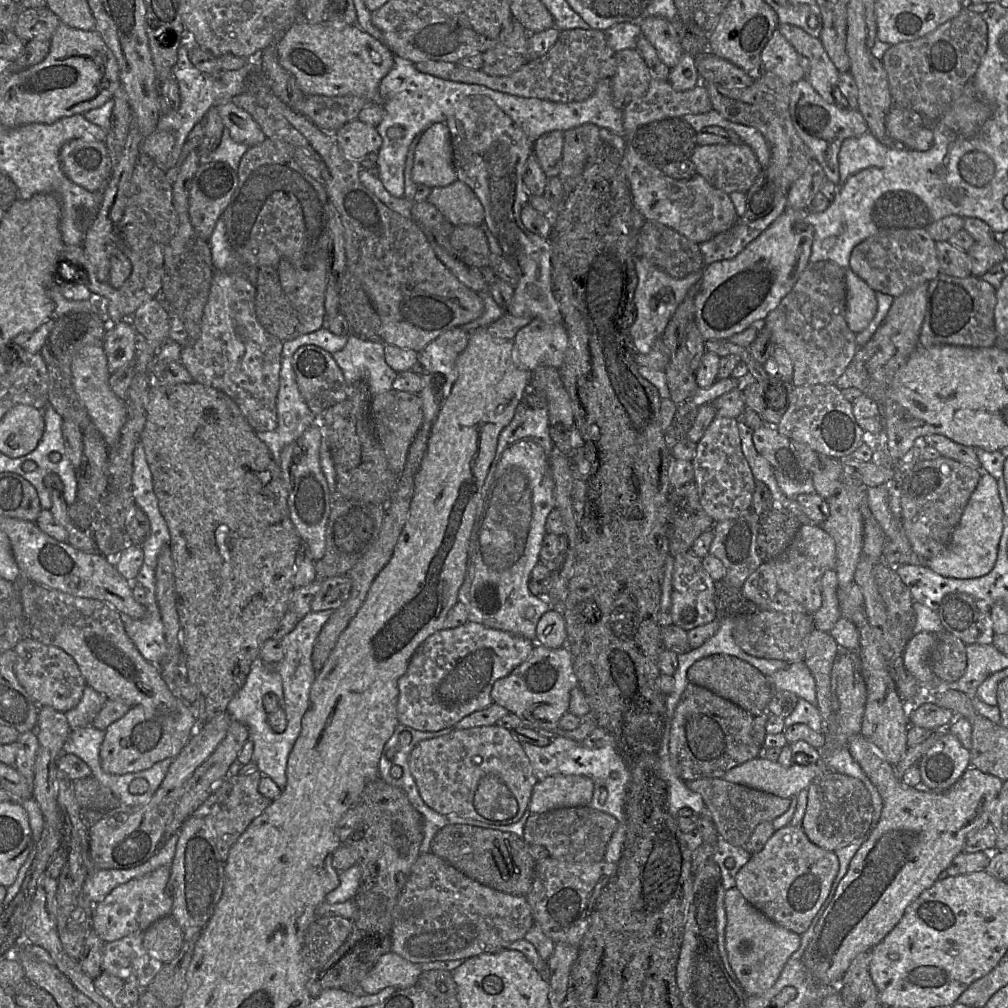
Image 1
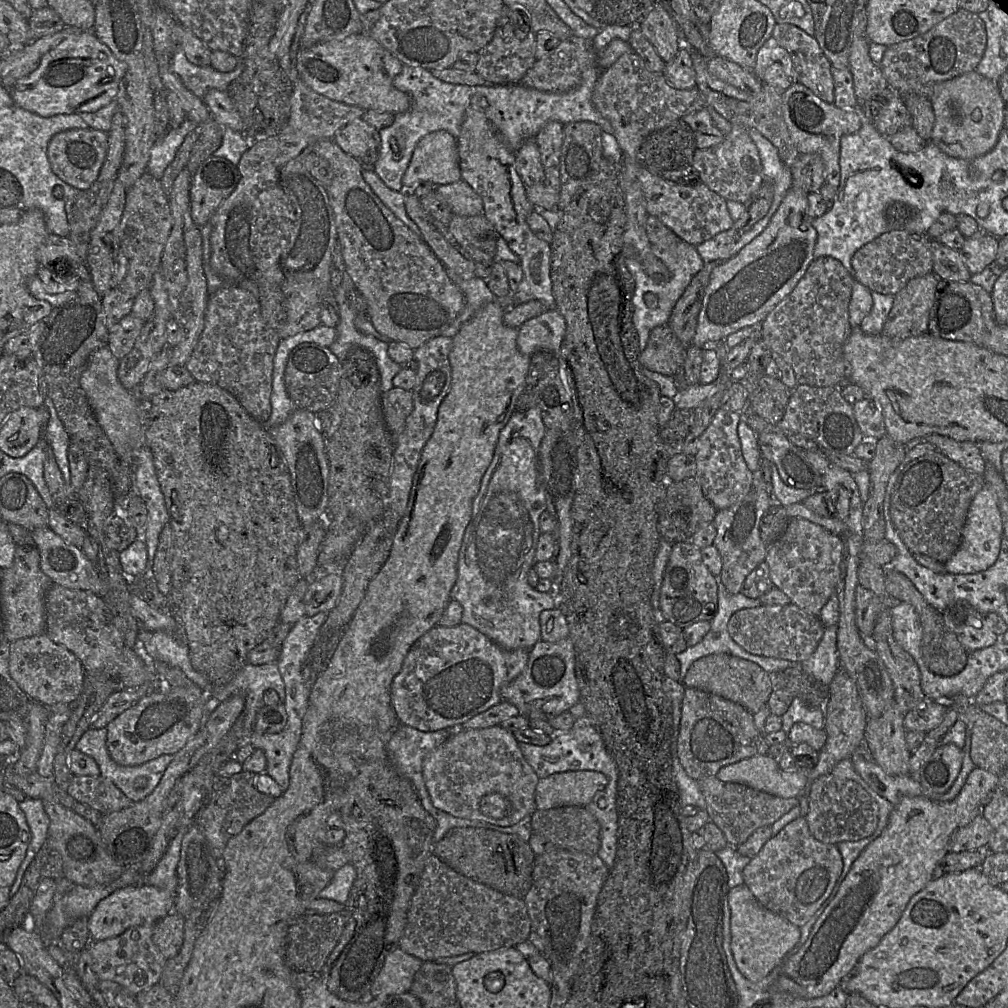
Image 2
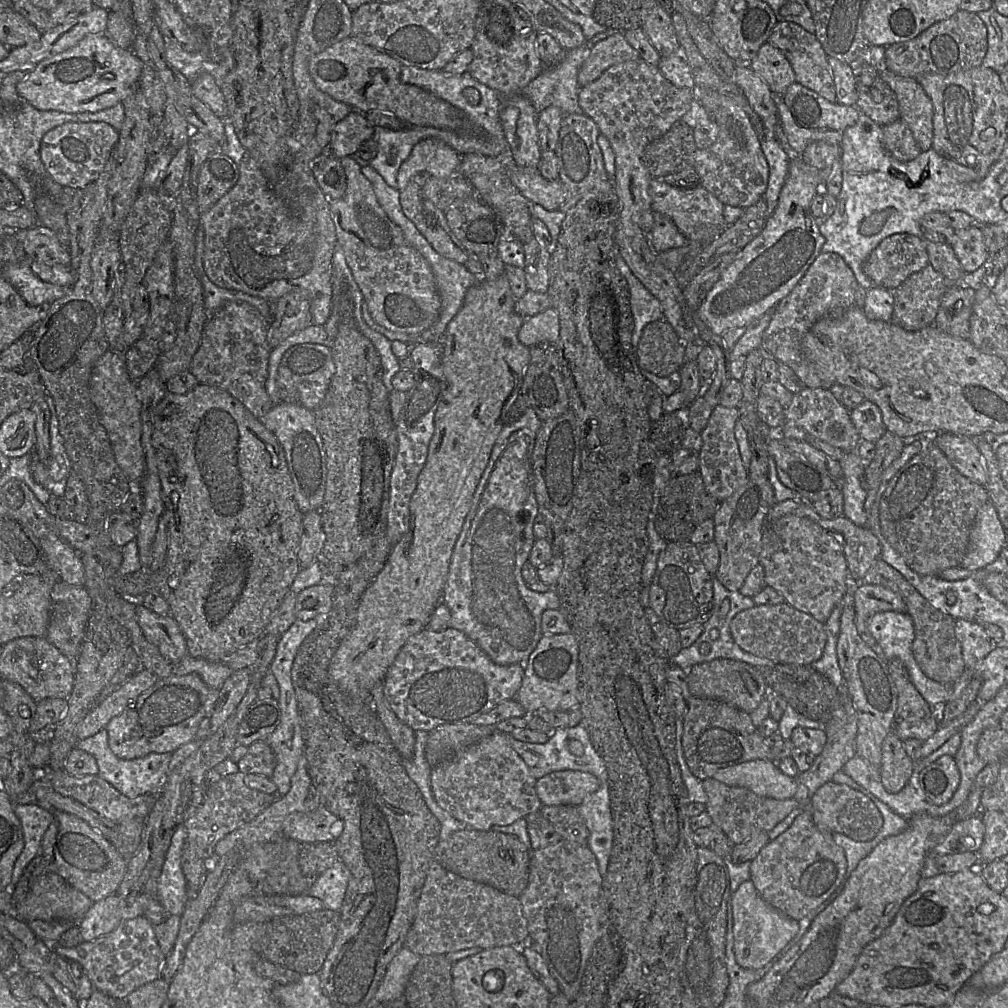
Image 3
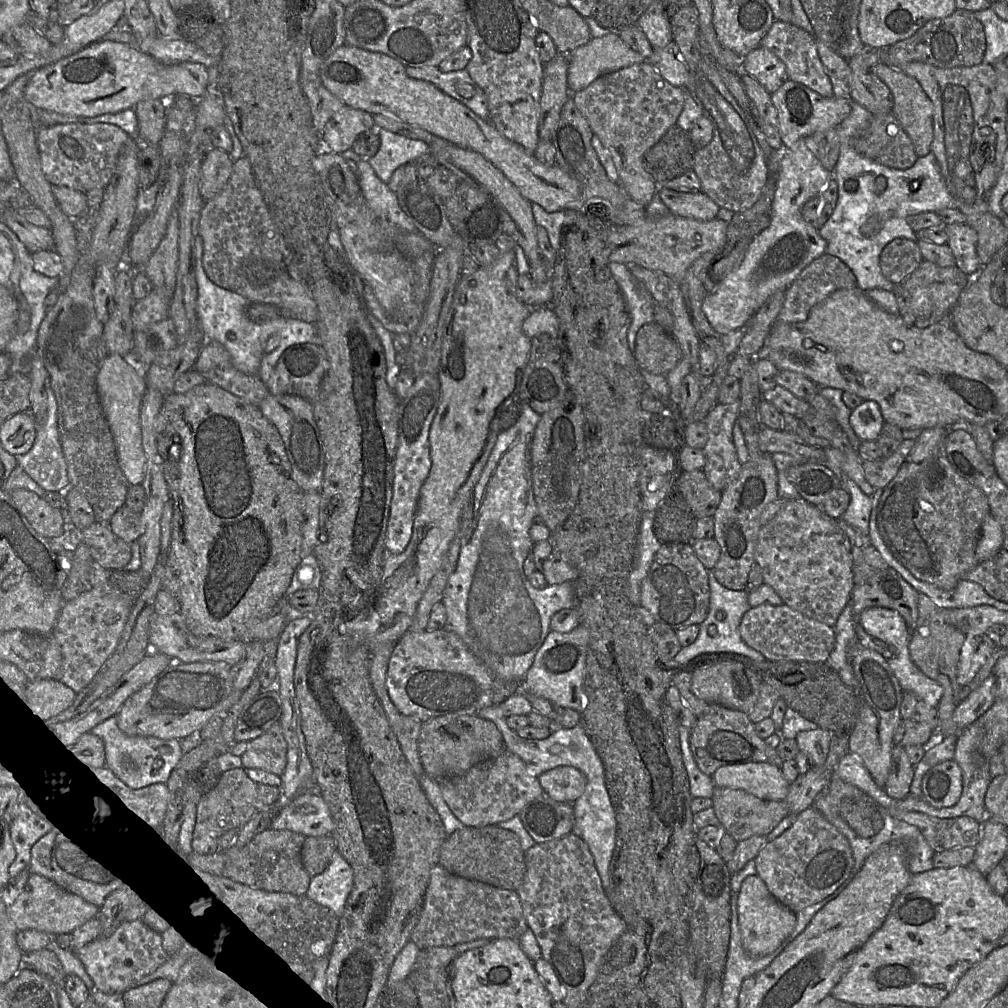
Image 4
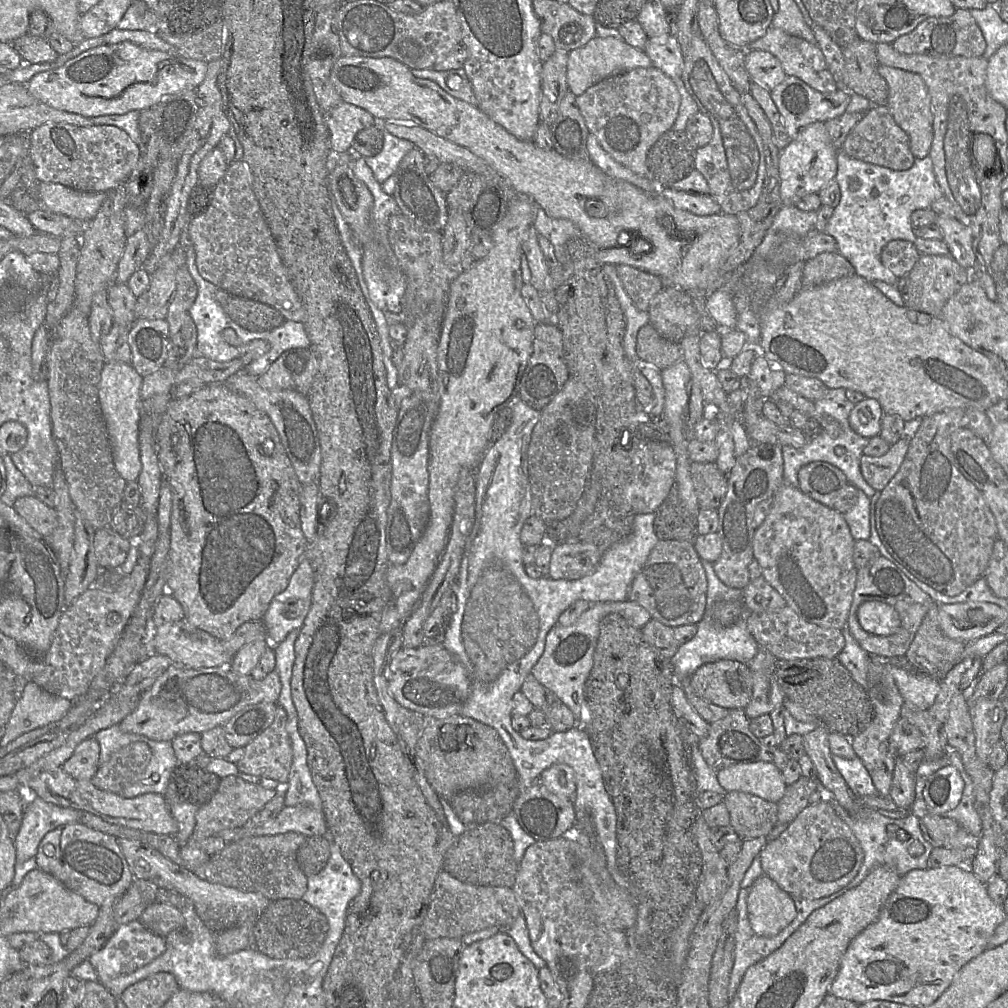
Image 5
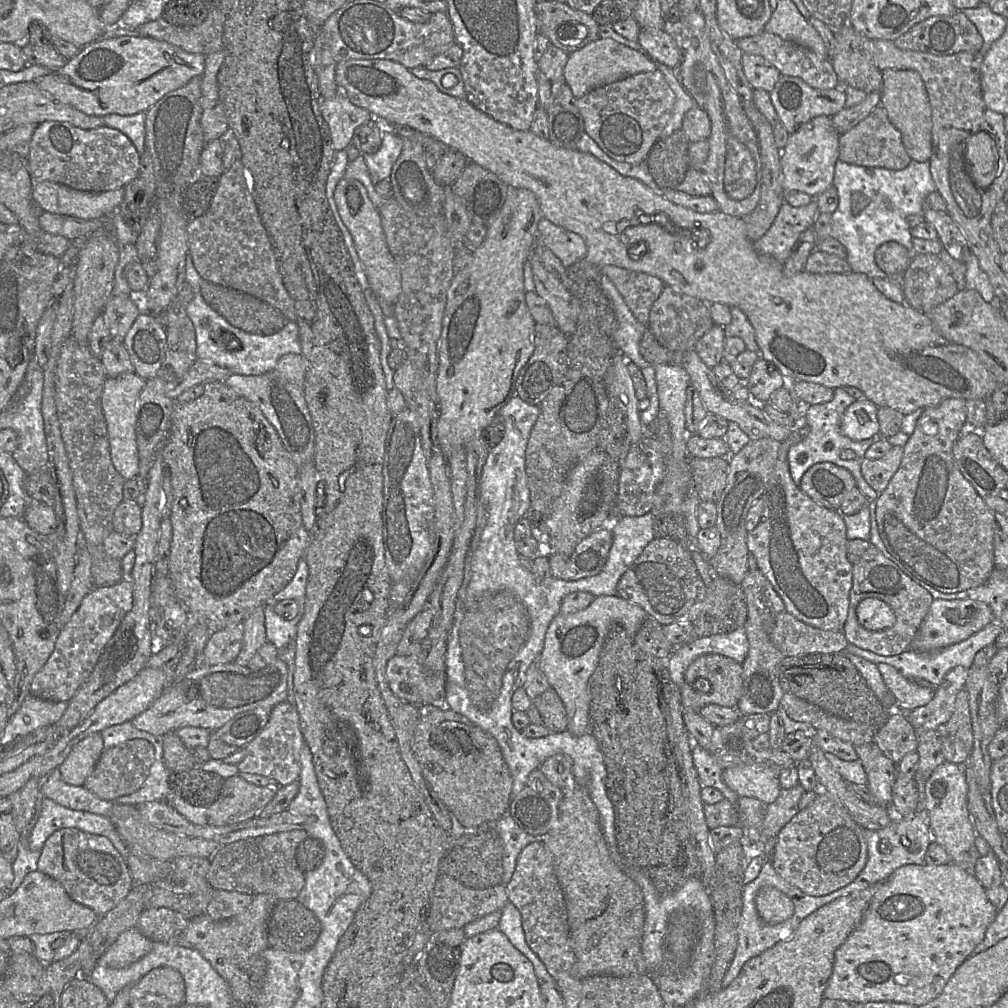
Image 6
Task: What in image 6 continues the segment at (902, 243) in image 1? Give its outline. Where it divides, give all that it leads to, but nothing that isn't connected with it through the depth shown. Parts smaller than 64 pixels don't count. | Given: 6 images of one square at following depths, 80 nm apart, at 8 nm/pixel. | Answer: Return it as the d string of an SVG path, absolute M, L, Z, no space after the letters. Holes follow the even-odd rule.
M888 241L875 251L875 262L890 278L900 278L908 268L913 254L900 243Z

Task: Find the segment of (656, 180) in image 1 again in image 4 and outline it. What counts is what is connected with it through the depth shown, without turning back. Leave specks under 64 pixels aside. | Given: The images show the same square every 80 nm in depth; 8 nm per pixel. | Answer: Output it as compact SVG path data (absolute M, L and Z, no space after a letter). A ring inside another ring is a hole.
M659 186L657 196L668 210L678 216L700 221L717 218L720 207L703 191L682 192Z

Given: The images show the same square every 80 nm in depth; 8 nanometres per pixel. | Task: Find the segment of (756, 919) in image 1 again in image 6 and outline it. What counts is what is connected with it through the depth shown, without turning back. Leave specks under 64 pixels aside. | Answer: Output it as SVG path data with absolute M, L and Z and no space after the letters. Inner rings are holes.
M772 886L759 889L755 897L755 908L760 919L770 925L784 922L794 912L792 900Z

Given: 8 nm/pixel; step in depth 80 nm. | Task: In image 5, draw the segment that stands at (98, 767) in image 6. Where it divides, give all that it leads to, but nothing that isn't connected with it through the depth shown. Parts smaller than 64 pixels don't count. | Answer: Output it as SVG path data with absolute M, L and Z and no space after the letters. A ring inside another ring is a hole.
M133 742L114 752L89 780L97 788L119 795L123 789L141 780L150 759L148 744Z

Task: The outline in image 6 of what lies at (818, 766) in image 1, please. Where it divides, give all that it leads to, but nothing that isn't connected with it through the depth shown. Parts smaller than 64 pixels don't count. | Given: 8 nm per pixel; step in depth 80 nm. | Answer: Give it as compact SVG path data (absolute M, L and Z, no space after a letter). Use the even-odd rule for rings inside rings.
M758 764L727 767L722 779L738 796L754 797L765 804L774 802L781 791L779 774Z

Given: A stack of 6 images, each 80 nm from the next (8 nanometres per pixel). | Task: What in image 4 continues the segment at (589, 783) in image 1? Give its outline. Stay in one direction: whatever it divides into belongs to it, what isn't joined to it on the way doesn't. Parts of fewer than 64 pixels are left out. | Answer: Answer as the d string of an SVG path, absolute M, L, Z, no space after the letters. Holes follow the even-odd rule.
M569 766L551 769L538 778L545 794L557 802L574 803L584 792L587 778L579 770Z

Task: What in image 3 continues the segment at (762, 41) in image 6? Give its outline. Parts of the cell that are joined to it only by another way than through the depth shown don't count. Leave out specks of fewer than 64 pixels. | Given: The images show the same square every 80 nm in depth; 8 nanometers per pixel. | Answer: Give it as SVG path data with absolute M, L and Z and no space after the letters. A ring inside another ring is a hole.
M778 21L768 38L768 42L778 48L787 58L794 71L795 82L816 92L831 103L836 102L836 89L828 63L829 56L814 34L809 33L796 23Z

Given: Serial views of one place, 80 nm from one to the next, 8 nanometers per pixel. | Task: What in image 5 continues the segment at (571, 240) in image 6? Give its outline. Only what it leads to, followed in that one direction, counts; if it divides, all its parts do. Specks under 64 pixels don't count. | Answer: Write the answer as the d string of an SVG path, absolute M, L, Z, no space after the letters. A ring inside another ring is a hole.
M537 208L537 215L534 222L538 236L547 238L554 247L559 263L564 263L564 247L566 242L583 235L571 221L567 219L551 218L541 208Z

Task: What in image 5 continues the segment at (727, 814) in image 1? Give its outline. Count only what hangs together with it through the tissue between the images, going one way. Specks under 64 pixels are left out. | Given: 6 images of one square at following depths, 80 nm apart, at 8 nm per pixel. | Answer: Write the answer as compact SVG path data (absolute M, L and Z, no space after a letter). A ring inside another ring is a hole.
M728 791L723 795L730 815L730 826L742 840L767 837L777 824L777 804L759 796Z

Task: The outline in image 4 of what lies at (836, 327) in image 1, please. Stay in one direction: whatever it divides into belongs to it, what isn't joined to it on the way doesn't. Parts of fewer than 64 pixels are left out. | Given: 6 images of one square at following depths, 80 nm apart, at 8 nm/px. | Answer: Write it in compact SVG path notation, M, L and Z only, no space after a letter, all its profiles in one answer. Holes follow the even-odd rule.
M824 253L810 263L788 287L776 322L787 324L803 322L816 304L824 301L835 291L856 287L857 281L852 270L838 257Z

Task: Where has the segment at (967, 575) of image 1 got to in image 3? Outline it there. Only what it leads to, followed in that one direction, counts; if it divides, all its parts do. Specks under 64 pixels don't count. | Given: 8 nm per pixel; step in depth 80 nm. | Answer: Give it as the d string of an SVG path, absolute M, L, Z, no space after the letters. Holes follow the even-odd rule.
M989 500L977 512L960 568L976 571L992 564L1006 543L1006 532Z

